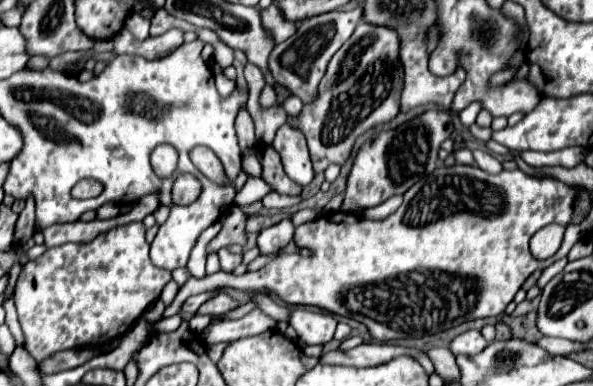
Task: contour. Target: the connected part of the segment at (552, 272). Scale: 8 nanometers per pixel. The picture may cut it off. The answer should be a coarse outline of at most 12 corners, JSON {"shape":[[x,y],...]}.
{"shape":[[560,259],[543,270],[537,280],[539,290],[563,270],[567,262]]}

